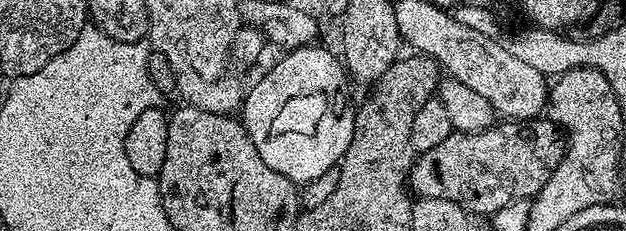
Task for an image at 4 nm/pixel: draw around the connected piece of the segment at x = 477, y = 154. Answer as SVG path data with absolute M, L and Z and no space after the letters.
M547 117L533 118L531 121L507 119L489 126L483 132L454 131L438 146L416 156L407 183L420 198L450 199L468 214L495 215L515 201L527 201L535 197L562 161L566 144L561 127Z

